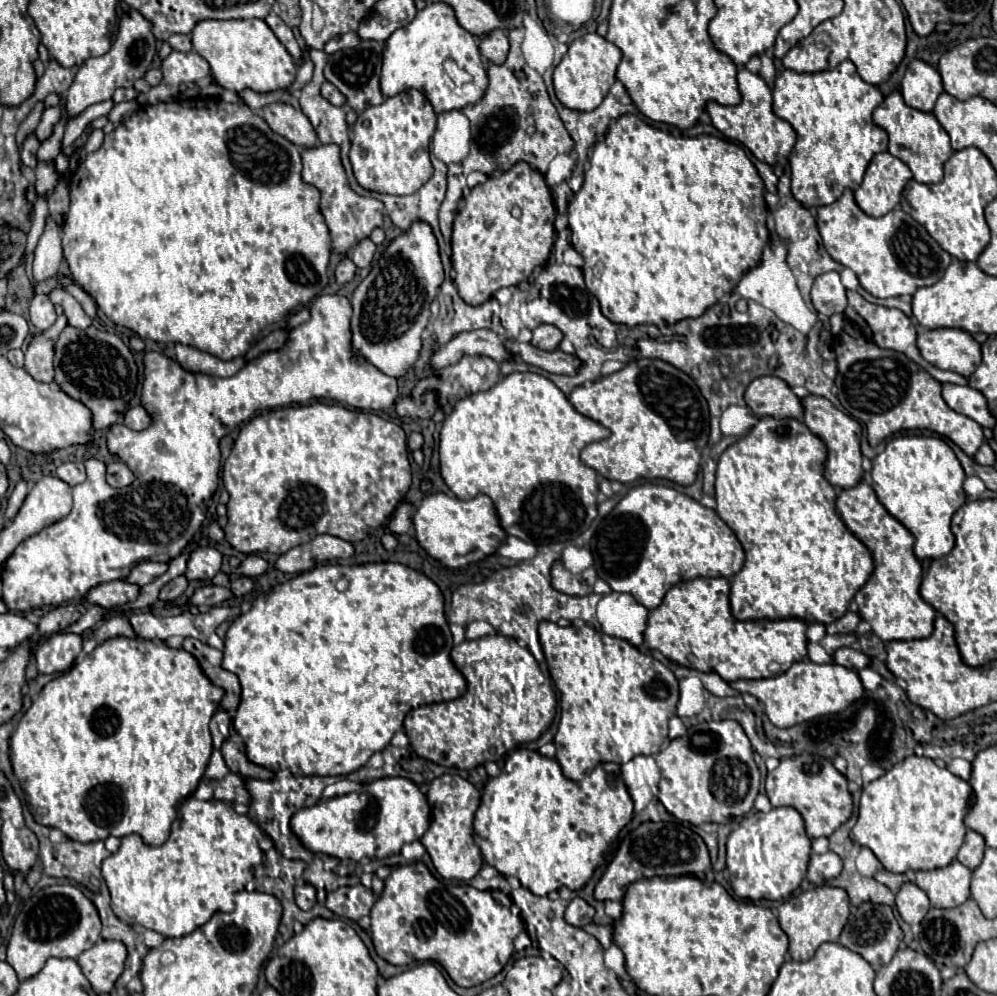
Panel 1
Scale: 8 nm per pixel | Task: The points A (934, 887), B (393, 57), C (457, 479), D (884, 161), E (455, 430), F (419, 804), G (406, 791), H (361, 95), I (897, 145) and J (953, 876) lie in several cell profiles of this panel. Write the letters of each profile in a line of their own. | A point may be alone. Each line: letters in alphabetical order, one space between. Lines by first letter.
A J
B
C E
D
F G
H
I

